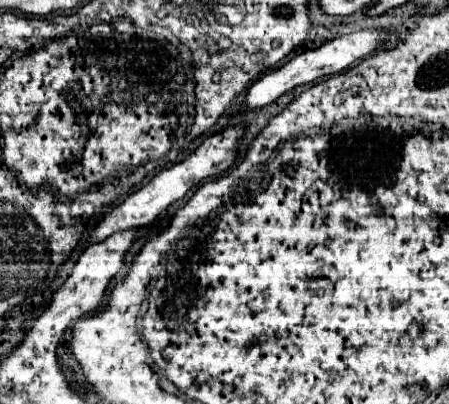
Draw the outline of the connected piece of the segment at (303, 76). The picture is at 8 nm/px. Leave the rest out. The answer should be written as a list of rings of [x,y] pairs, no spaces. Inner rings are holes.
[[[362,29],[344,37],[338,37],[334,41],[324,43],[322,47],[314,49],[314,53],[298,53],[294,55],[286,65],[282,65],[280,69],[274,69],[270,73],[266,73],[264,77],[256,79],[244,99],[244,111],[256,111],[260,107],[266,107],[270,103],[274,103],[280,95],[284,95],[286,91],[298,87],[298,85],[306,85],[312,81],[318,81],[322,77],[330,77],[336,75],[340,71],[346,71],[354,61],[366,57],[368,53],[372,53],[374,49],[380,47],[380,43],[388,37],[388,31],[376,31],[376,29]]]

